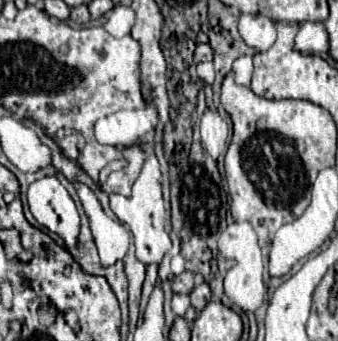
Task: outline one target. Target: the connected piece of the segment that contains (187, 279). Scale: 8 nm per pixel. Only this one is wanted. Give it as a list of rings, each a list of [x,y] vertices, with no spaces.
[[[182,272],[172,282],[172,290],[178,294],[190,294],[192,288],[194,288],[194,274],[192,272]]]

